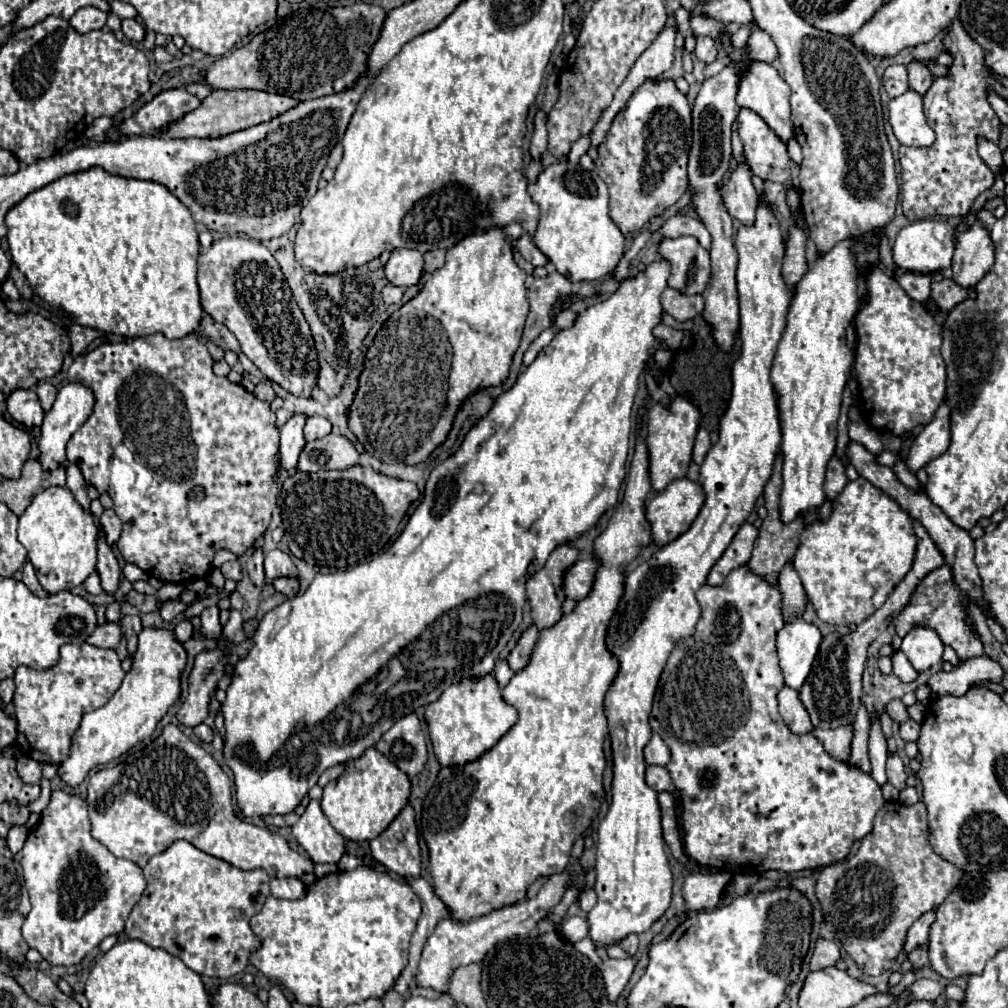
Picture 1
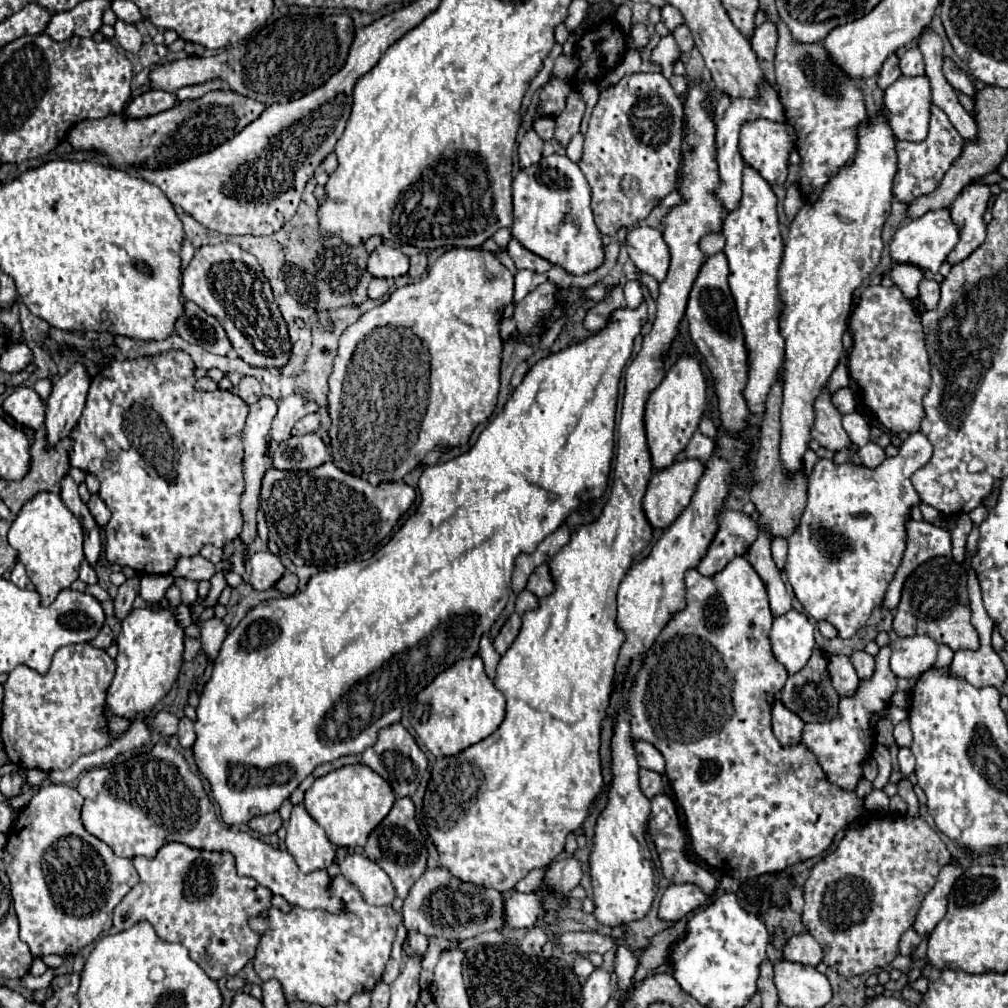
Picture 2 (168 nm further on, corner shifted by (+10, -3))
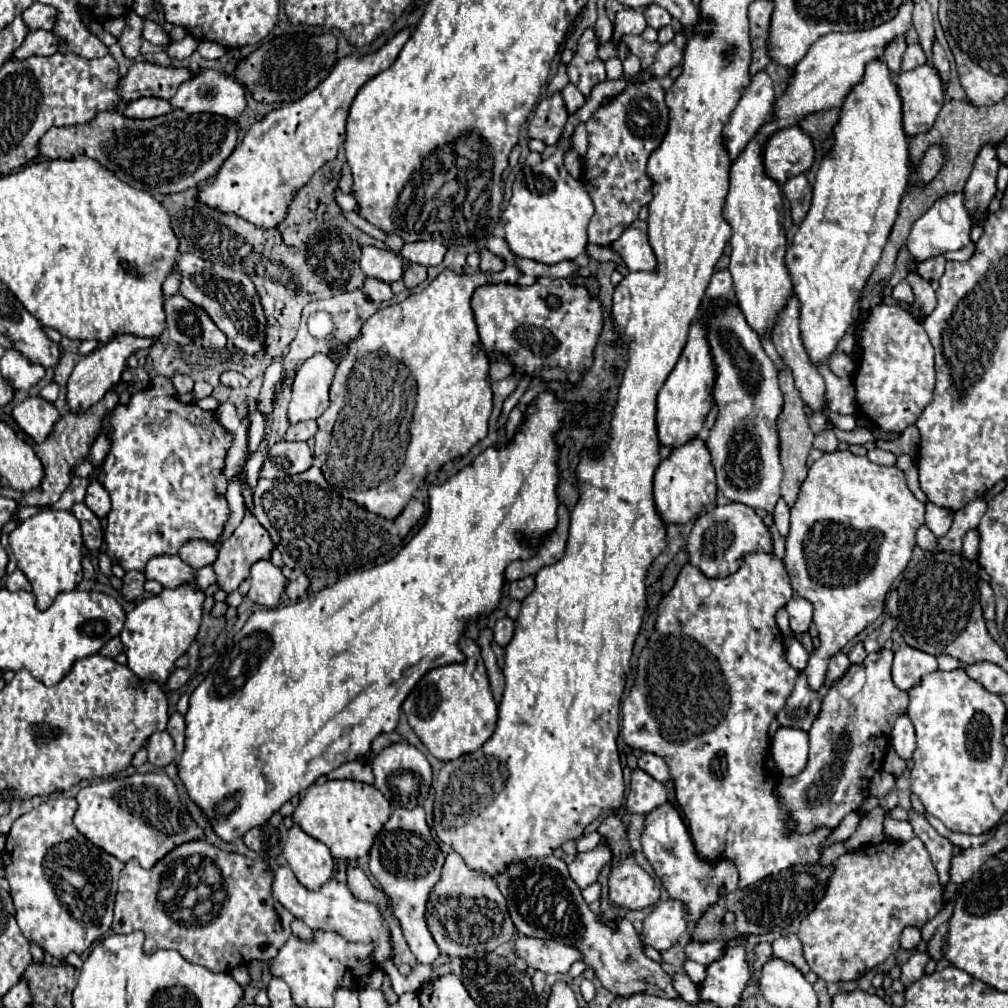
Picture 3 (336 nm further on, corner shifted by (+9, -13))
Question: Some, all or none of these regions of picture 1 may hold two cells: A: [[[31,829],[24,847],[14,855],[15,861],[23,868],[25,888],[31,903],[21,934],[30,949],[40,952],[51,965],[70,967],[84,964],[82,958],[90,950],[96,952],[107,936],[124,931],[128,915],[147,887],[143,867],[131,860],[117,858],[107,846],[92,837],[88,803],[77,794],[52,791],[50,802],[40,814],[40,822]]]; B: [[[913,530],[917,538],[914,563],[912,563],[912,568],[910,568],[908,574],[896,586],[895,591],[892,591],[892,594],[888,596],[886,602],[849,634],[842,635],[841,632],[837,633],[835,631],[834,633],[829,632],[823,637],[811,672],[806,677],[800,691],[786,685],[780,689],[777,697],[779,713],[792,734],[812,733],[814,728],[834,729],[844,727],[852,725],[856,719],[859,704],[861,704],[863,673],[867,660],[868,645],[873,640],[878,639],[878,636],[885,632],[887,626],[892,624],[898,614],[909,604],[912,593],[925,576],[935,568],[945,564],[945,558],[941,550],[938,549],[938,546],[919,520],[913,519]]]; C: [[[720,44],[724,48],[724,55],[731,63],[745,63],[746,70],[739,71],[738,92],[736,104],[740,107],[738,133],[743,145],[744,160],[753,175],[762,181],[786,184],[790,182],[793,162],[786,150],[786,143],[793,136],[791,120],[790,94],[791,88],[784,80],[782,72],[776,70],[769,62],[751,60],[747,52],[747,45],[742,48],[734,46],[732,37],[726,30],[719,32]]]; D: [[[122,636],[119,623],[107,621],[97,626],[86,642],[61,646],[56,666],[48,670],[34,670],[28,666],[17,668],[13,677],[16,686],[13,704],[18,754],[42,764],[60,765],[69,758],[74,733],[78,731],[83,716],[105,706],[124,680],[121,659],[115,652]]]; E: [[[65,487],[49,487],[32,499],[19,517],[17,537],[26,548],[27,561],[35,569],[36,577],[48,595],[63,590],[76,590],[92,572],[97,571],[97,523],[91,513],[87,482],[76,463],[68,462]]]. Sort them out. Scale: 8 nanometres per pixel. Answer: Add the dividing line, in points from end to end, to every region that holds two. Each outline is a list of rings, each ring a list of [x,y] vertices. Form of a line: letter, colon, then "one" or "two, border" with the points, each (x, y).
A: one
B: two, border (798, 691), (799, 699), (815, 727)
C: two, border (740, 108), (743, 106), (753, 110), (785, 143)
D: two, border (85, 642), (98, 647), (114, 649)
E: two, border (65, 487), (76, 500), (90, 512)

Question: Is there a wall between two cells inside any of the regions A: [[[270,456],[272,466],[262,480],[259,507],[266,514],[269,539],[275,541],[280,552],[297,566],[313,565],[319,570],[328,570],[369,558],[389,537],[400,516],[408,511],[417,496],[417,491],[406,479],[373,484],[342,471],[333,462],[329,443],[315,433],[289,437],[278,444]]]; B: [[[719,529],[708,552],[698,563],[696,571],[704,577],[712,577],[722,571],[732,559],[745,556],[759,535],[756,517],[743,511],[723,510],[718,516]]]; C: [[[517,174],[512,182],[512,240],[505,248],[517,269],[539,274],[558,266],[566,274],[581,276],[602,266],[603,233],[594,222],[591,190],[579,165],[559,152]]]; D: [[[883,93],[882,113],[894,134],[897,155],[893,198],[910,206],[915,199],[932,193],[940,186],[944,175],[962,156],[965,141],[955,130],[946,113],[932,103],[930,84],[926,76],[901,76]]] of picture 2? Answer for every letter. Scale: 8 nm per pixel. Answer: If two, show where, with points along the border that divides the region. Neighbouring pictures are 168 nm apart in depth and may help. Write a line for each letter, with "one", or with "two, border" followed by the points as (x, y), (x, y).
A: two, border (332, 460), (308, 470), (287, 470), (272, 466)
B: one
C: two, border (512, 238), (515, 238), (531, 252), (545, 258), (553, 265)
D: two, border (932, 103), (928, 110), (928, 129), (925, 137), (919, 142), (895, 140)

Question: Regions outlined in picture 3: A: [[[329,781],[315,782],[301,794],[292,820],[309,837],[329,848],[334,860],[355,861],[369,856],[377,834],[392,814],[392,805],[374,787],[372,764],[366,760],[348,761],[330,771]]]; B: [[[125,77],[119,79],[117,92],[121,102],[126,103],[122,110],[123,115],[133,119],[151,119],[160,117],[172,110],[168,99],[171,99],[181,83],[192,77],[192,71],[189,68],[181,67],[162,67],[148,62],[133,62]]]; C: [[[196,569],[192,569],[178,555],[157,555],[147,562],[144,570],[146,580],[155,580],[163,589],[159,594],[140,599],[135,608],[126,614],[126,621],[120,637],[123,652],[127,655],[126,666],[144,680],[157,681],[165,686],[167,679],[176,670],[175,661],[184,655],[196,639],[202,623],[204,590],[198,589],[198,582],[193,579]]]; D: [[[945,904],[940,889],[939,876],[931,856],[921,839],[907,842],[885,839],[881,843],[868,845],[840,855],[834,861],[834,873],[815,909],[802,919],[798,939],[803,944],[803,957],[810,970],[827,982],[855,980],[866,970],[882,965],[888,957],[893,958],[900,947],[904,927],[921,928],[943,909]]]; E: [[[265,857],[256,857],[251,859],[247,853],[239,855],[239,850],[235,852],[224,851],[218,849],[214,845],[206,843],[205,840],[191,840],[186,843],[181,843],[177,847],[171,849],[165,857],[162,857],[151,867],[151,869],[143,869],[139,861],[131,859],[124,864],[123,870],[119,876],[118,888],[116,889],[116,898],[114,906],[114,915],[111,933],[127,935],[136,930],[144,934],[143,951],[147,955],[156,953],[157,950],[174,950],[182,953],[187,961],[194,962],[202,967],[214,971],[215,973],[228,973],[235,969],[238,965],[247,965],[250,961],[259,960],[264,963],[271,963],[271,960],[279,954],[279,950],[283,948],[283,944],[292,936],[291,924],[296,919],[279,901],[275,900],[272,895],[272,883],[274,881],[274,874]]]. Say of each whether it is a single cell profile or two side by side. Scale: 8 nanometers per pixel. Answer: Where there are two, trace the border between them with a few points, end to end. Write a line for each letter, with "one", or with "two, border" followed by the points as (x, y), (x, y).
A: two, border (329, 780), (347, 778), (373, 784)
B: two, border (167, 100), (157, 96), (141, 96), (126, 103)
C: two, border (192, 579), (189, 578), (178, 585), (163, 587)
D: one
E: one

